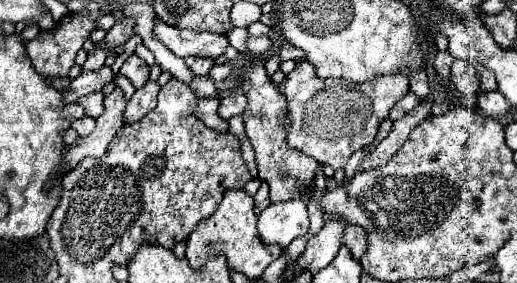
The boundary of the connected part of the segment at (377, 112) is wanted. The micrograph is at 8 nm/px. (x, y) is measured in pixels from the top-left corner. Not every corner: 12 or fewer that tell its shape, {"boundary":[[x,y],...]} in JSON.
{"boundary":[[297,61],[277,87],[287,143],[343,169],[409,79],[321,81]]}

